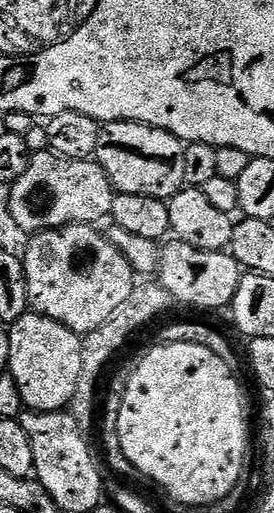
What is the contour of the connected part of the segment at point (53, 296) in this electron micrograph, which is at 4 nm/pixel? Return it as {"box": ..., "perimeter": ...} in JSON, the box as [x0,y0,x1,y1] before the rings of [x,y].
{"box":[24,224,136,336],"perimeter":[[[71,224],[55,230],[42,230],[29,239],[24,253],[29,309],[64,324],[79,336],[100,328],[100,324],[104,324],[104,320],[108,320],[108,316],[112,316],[112,312],[116,312],[116,308],[120,308],[120,304],[132,296],[136,285],[134,269],[124,252],[120,252],[120,248],[116,248],[116,244],[112,244],[109,237],[98,229],[94,224]]]}

